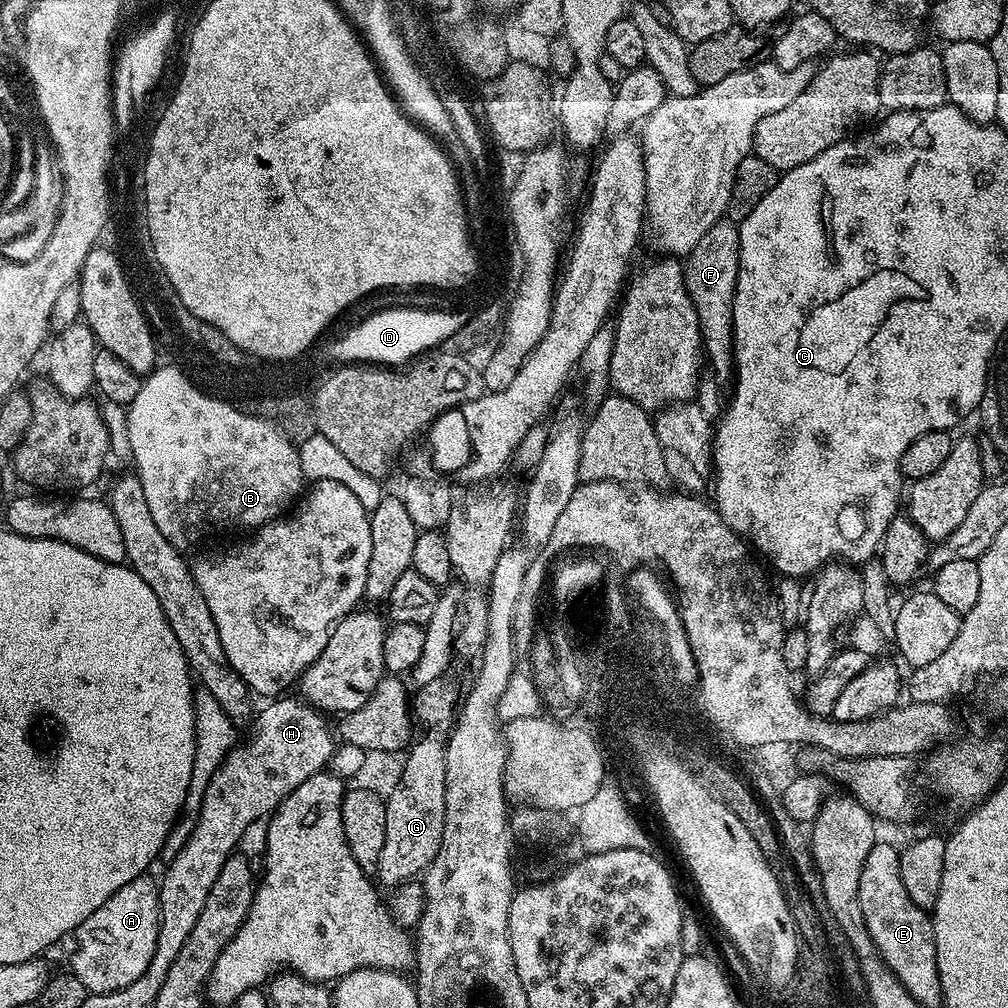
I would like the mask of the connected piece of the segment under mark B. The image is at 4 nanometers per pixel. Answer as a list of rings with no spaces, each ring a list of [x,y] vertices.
[[[160,366],[143,377],[138,390],[138,398],[134,398],[134,402],[127,405],[126,408],[130,446],[132,447],[131,463],[134,465],[136,475],[139,476],[142,482],[142,490],[146,494],[146,503],[150,505],[150,515],[154,518],[158,530],[162,530],[162,534],[166,534],[168,541],[175,548],[181,550],[189,550],[188,548],[194,547],[203,536],[208,536],[211,532],[224,532],[227,528],[248,528],[247,530],[261,528],[268,521],[275,520],[281,514],[287,513],[297,503],[298,497],[306,488],[297,445],[277,425],[260,416],[249,416],[244,412],[240,412],[234,404],[221,400],[208,392],[207,394],[202,389],[195,388],[192,385],[191,378],[186,373],[179,372],[176,368],[163,368],[163,366]]]

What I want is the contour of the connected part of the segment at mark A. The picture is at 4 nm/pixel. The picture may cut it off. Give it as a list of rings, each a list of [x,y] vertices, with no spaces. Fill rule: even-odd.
[[[145,874],[126,882],[122,890],[110,894],[86,922],[82,922],[74,933],[76,949],[72,952],[72,966],[70,972],[85,984],[89,993],[113,992],[119,988],[130,986],[130,982],[138,982],[142,974],[150,966],[150,958],[154,958],[154,948],[158,942],[158,928],[160,926],[160,890],[155,879]]]

